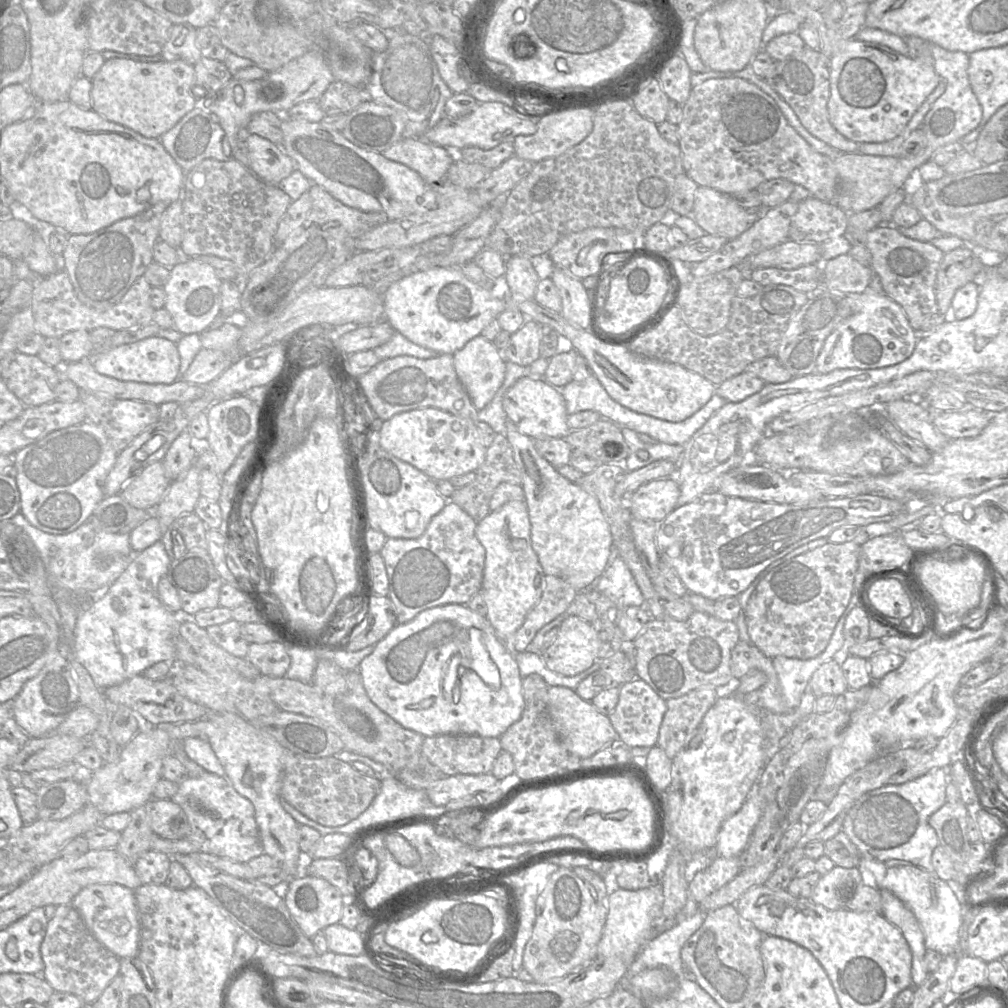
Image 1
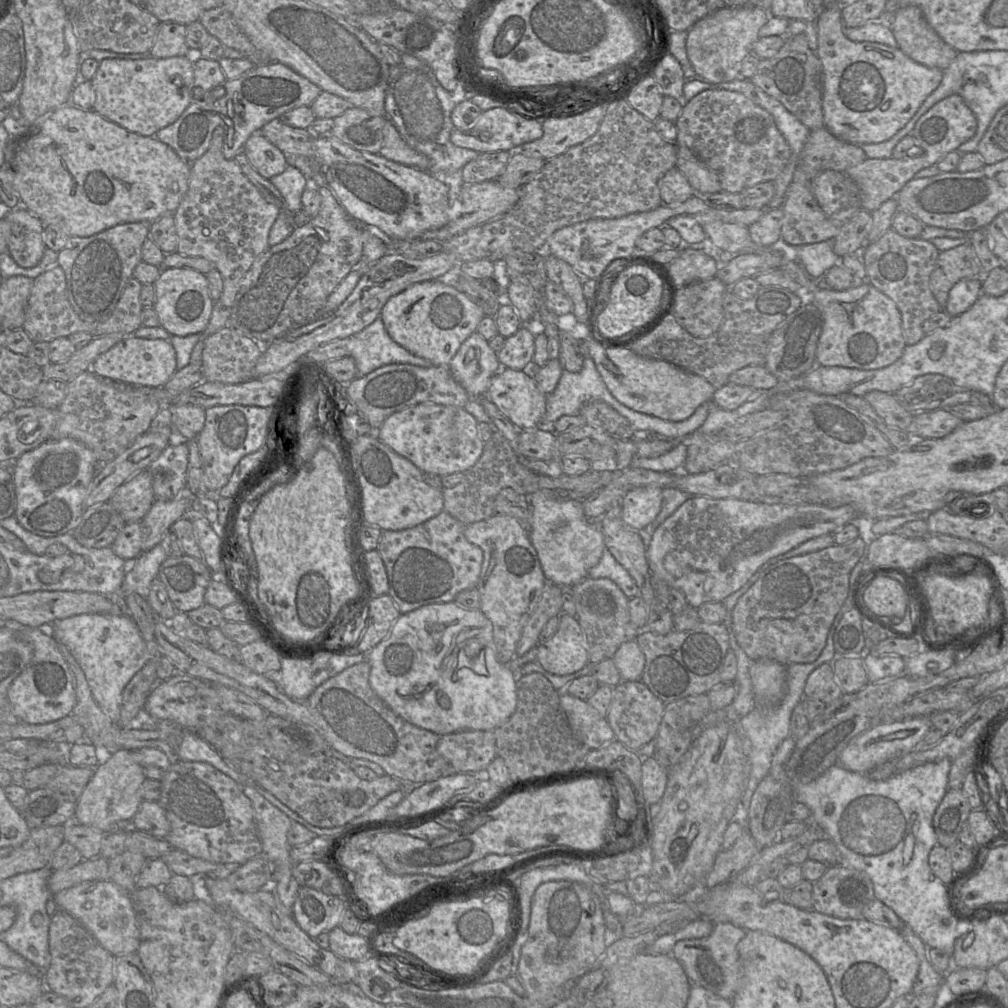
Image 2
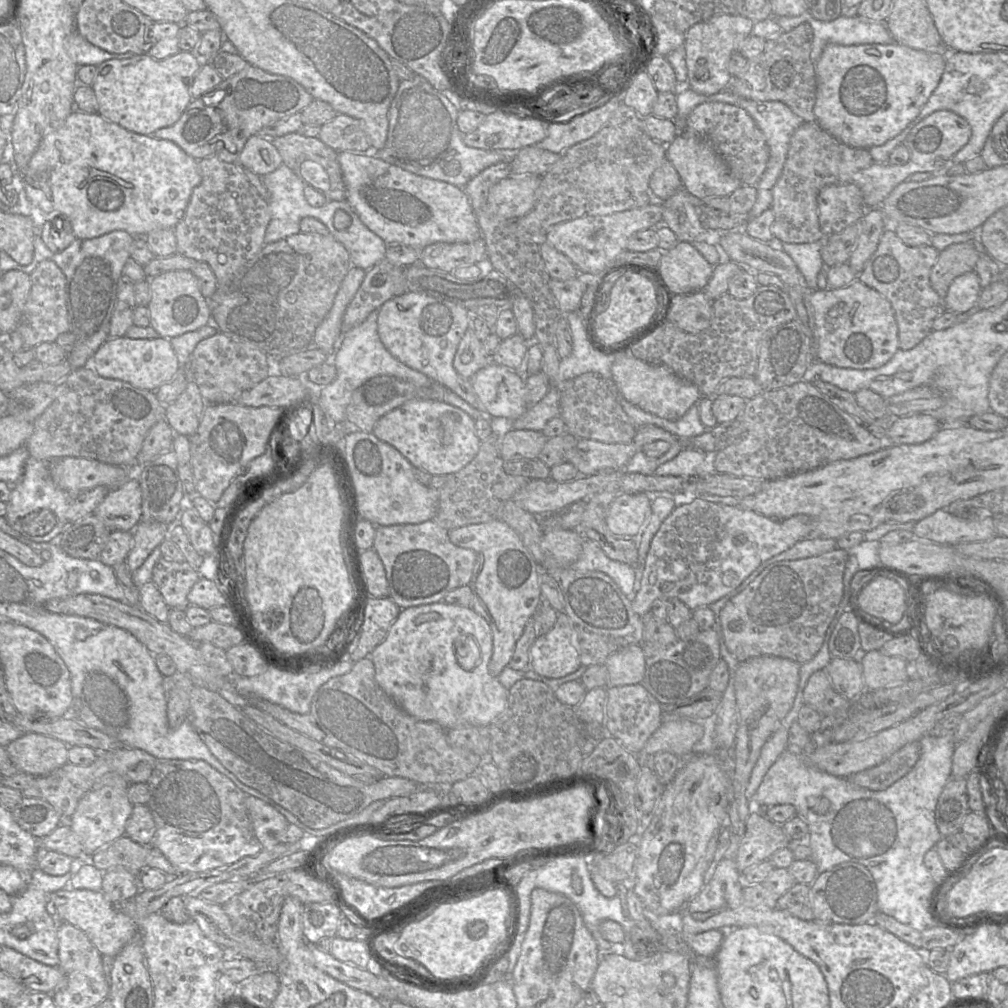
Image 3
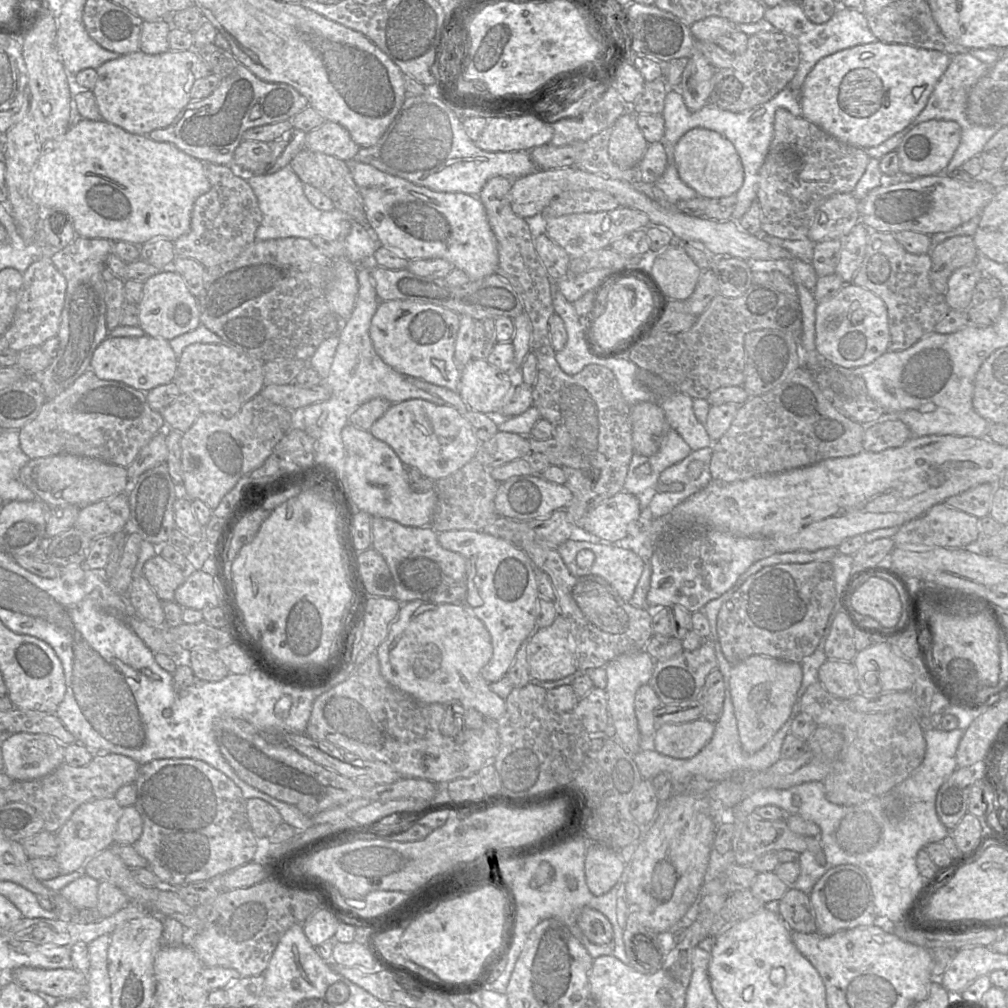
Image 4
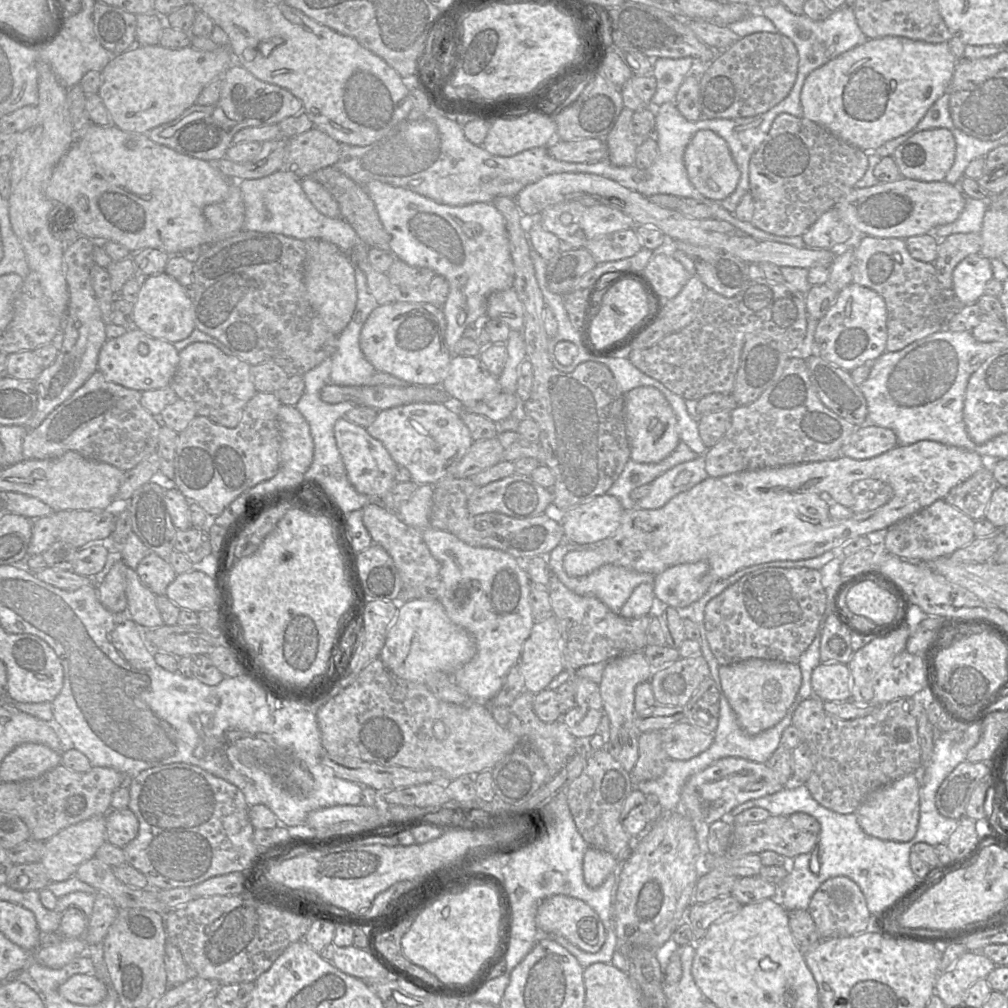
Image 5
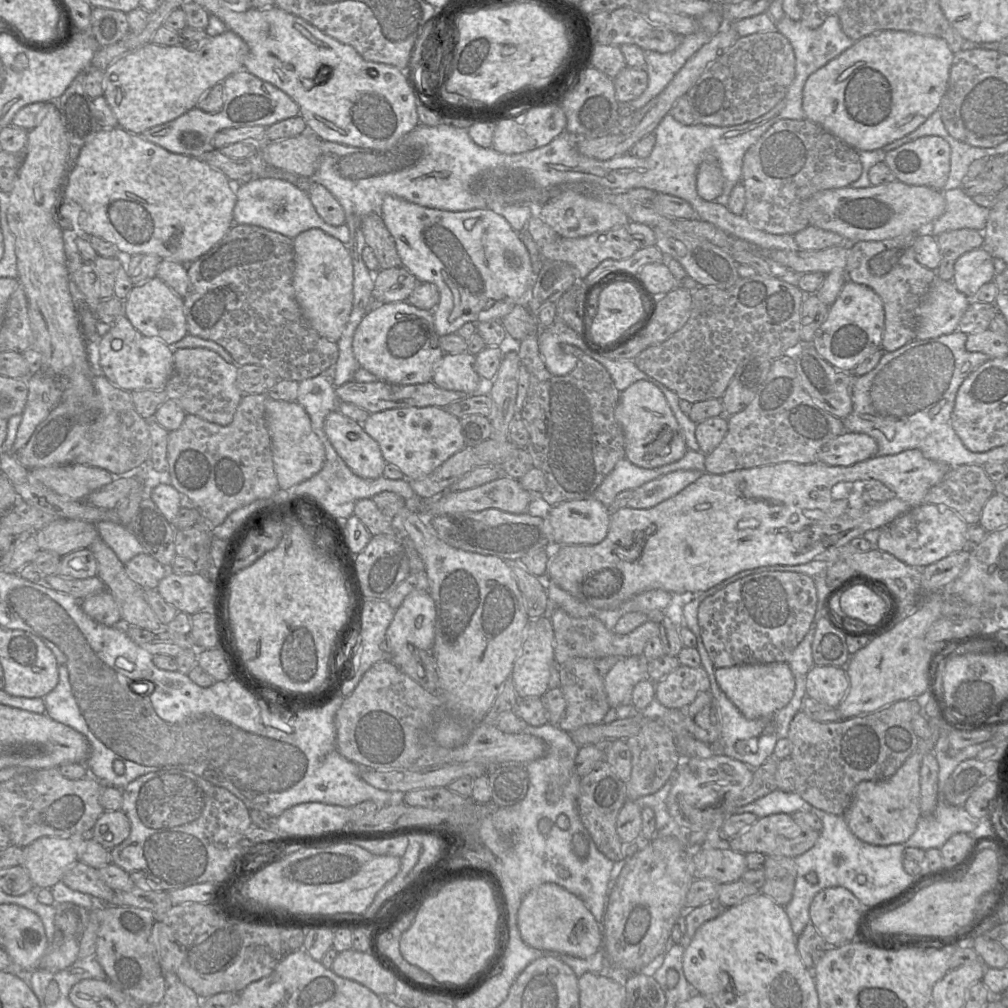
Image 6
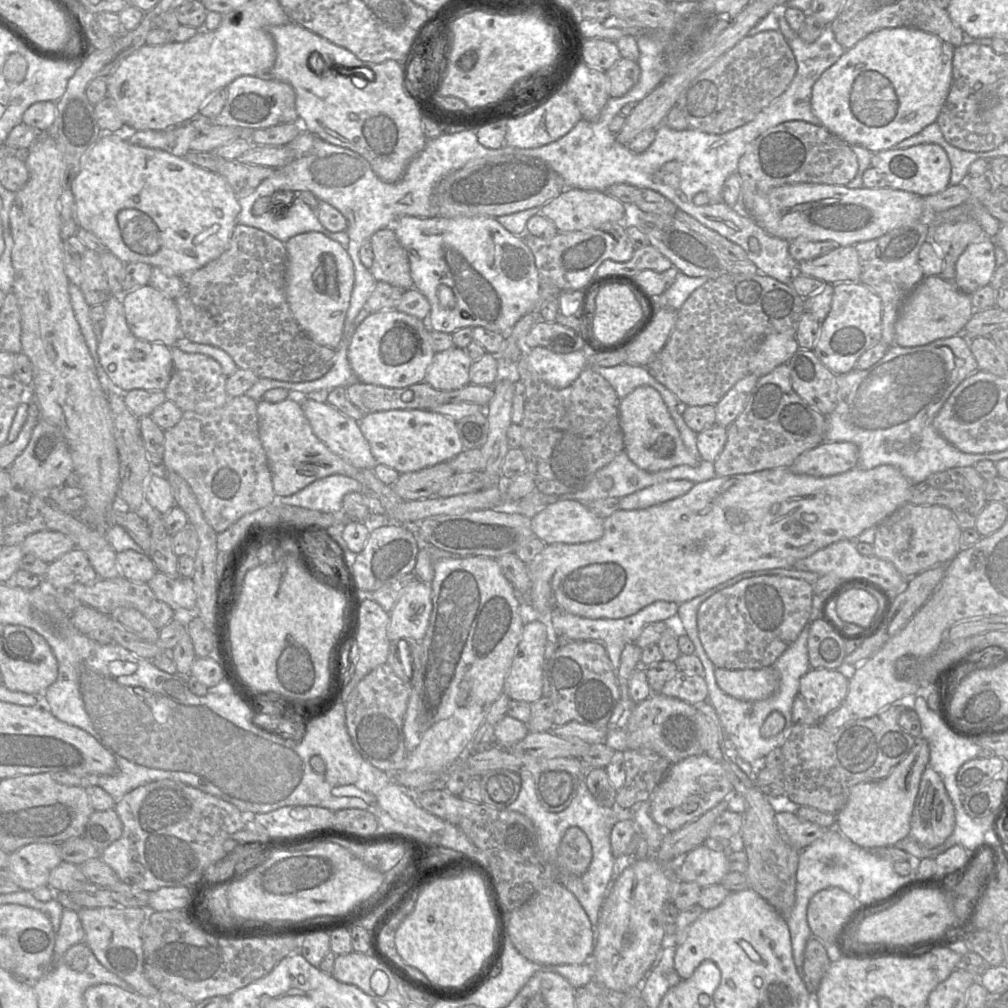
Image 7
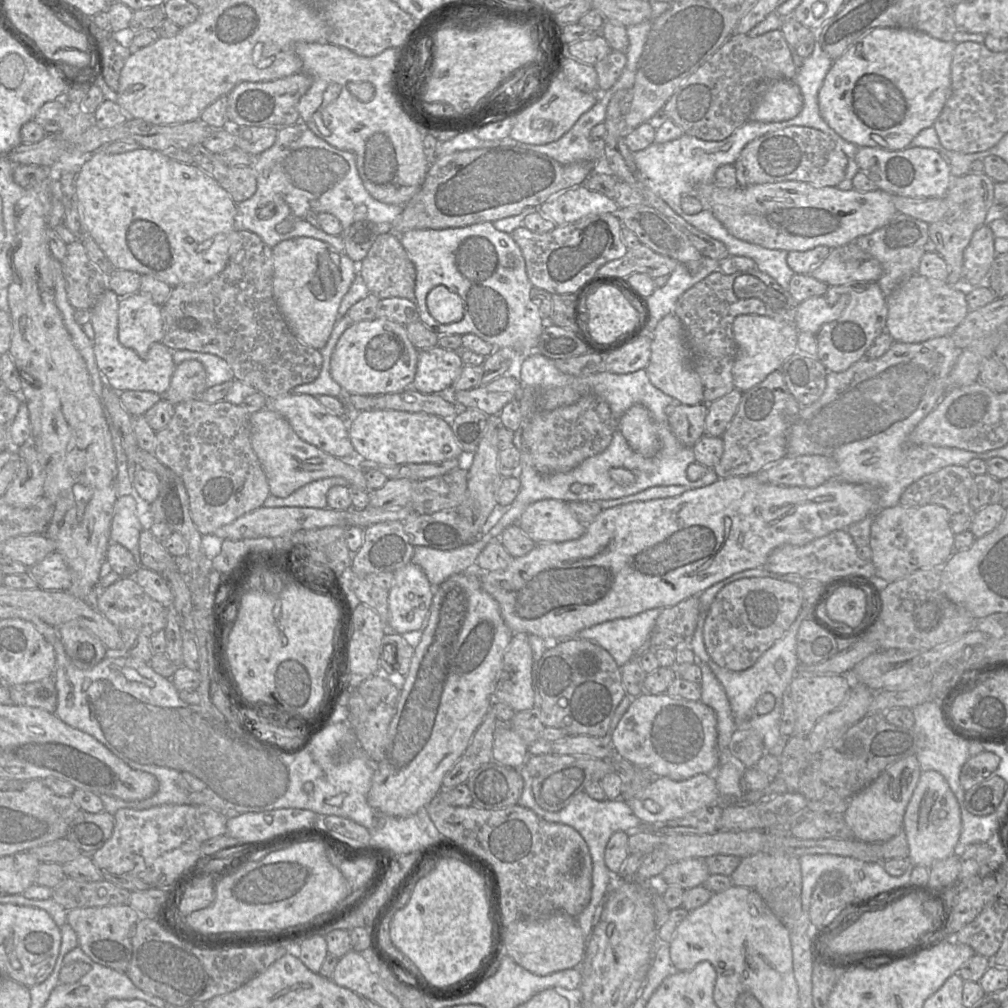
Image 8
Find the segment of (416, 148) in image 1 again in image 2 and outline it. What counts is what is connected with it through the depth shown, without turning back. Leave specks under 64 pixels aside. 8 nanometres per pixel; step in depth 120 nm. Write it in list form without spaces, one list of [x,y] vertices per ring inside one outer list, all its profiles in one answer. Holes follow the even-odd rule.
[[[387,120],[384,127],[384,139],[379,154],[388,160],[428,172],[428,157],[412,149],[403,140],[391,120]]]

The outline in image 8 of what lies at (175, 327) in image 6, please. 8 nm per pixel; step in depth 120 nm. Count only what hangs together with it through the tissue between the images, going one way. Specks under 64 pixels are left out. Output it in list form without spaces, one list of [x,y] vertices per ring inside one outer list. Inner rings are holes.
[[[140,291],[119,298],[119,342],[145,359],[151,344],[164,336],[161,305]]]

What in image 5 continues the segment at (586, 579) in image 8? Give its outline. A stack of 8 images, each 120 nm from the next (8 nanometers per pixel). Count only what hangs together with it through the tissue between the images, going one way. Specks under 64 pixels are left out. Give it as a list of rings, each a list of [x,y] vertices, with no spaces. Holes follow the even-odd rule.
[[[922,440],[910,445],[897,445],[885,453],[867,459],[853,459],[847,456],[839,456],[833,460],[746,470],[721,477],[709,476],[690,490],[674,496],[661,508],[624,510],[620,524],[611,536],[595,542],[597,545],[594,547],[569,551],[564,557],[563,567],[567,575],[572,577],[587,575],[604,564],[614,564],[628,570],[657,575],[671,566],[706,561],[709,564],[713,582],[716,582],[728,578],[740,569],[764,562],[814,558],[833,548],[840,547],[859,536],[865,536],[870,532],[880,529],[888,529],[894,524],[930,506],[936,500],[944,499],[953,487],[970,478],[986,466],[987,463],[988,460],[976,452],[948,446],[936,441]]]

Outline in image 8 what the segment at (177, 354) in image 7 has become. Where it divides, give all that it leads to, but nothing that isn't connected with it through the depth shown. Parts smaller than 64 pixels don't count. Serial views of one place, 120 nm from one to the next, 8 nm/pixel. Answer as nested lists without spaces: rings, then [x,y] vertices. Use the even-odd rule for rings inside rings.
[[[184,360],[175,365],[170,385],[162,398],[176,405],[200,399],[206,389],[206,371],[202,363],[198,360]]]

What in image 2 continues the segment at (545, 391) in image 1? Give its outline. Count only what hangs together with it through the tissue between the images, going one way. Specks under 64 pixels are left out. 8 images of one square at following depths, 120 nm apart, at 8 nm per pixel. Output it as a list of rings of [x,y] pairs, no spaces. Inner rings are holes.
[[[502,367],[491,378],[486,396],[517,428],[543,425],[547,395],[522,370]]]

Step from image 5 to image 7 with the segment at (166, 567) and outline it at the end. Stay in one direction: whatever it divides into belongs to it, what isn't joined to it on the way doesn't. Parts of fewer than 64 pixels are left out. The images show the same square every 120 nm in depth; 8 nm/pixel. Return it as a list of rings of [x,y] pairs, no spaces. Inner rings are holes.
[[[125,550],[116,554],[120,574],[134,582],[147,583],[157,572],[157,568],[147,553]]]

